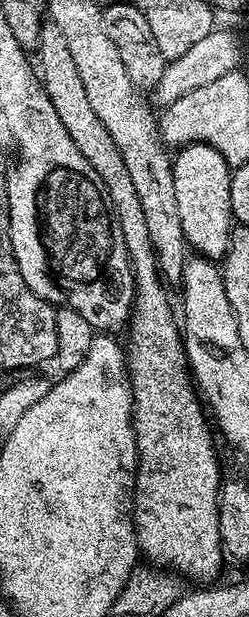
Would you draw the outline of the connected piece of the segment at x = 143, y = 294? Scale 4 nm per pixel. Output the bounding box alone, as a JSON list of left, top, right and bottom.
[35,20,227,583]

